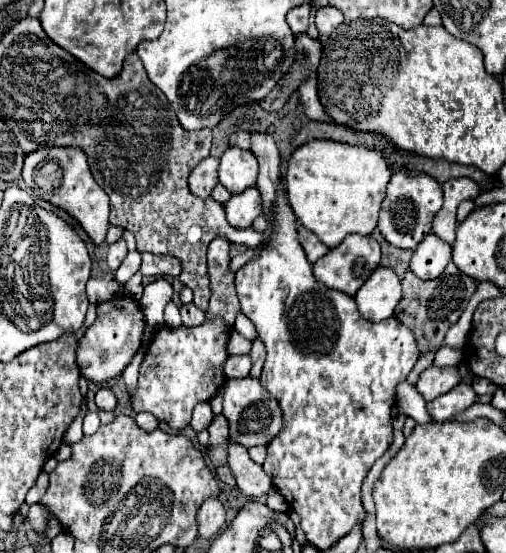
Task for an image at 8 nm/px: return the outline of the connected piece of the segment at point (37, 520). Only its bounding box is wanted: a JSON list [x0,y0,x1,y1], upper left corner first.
[27,504,49,536]

